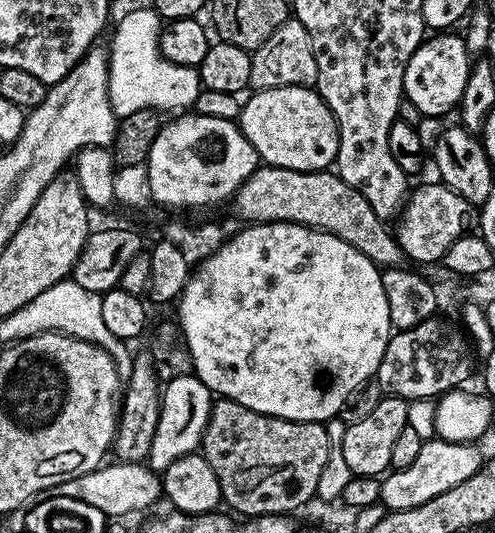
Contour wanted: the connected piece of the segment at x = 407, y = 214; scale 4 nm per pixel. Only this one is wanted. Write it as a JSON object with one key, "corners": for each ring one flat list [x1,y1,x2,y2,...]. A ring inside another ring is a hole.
{"corners":[[435,181,411,190,395,222,397,225,394,225,394,236,405,258,416,261,414,263,418,265,434,261,436,263,447,253,448,247,473,226,473,219,475,222,476,213,473,206,442,182]]}

